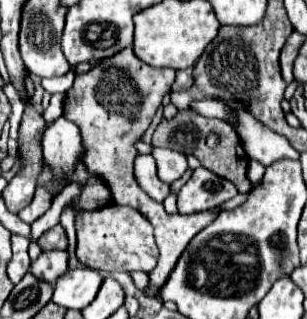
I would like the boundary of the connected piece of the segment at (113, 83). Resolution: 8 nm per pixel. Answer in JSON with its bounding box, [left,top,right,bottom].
[63,47,221,299]

